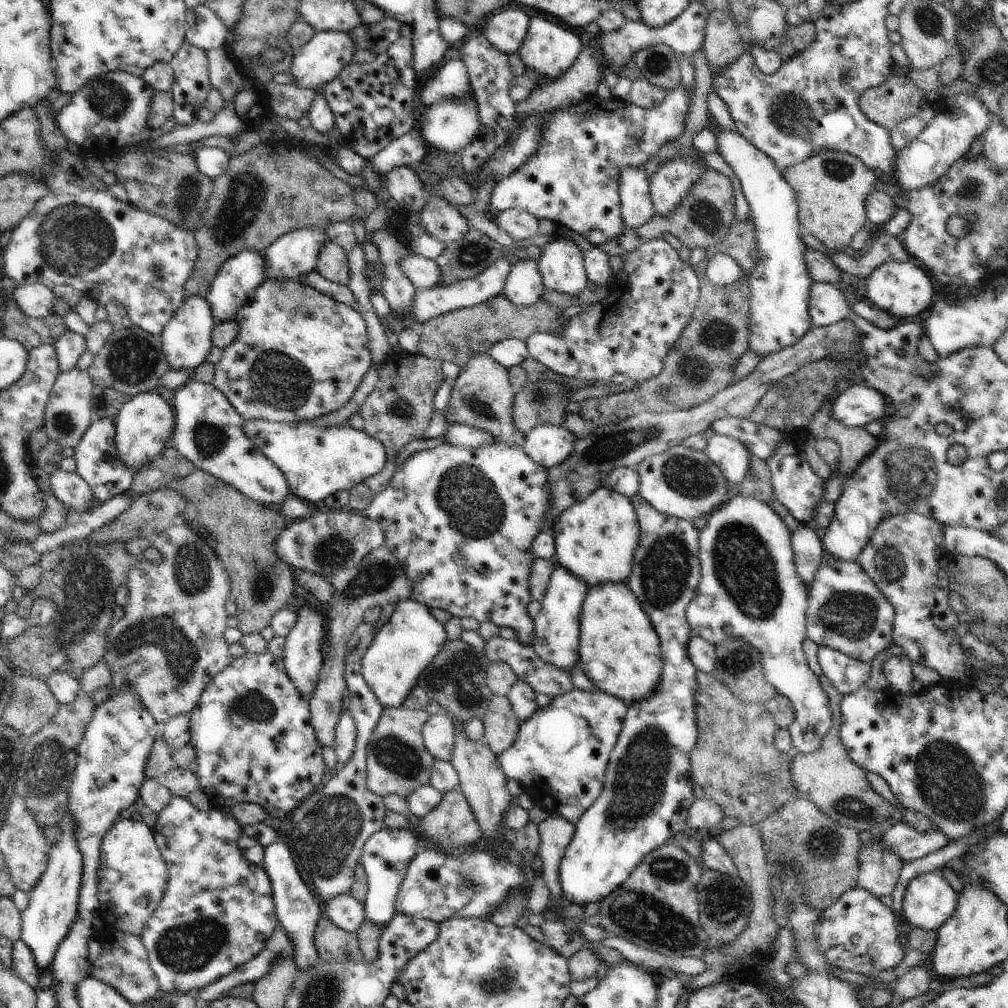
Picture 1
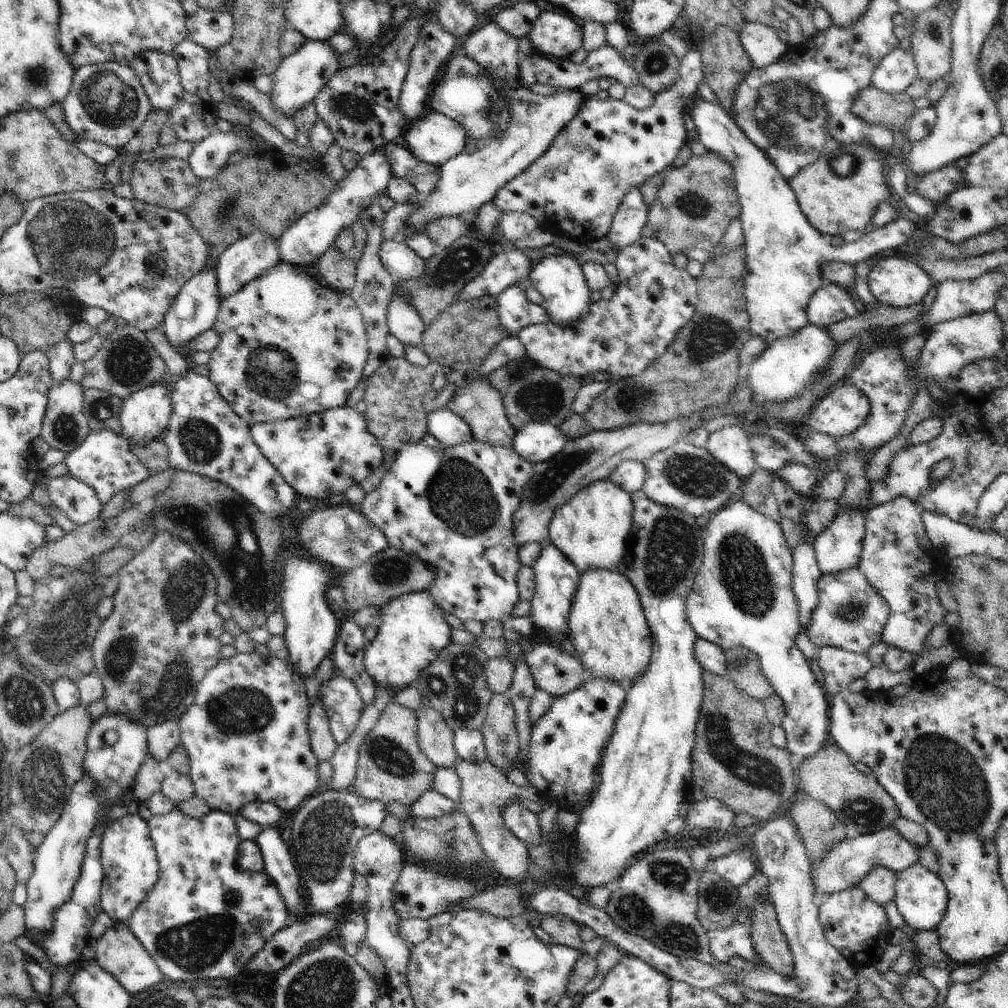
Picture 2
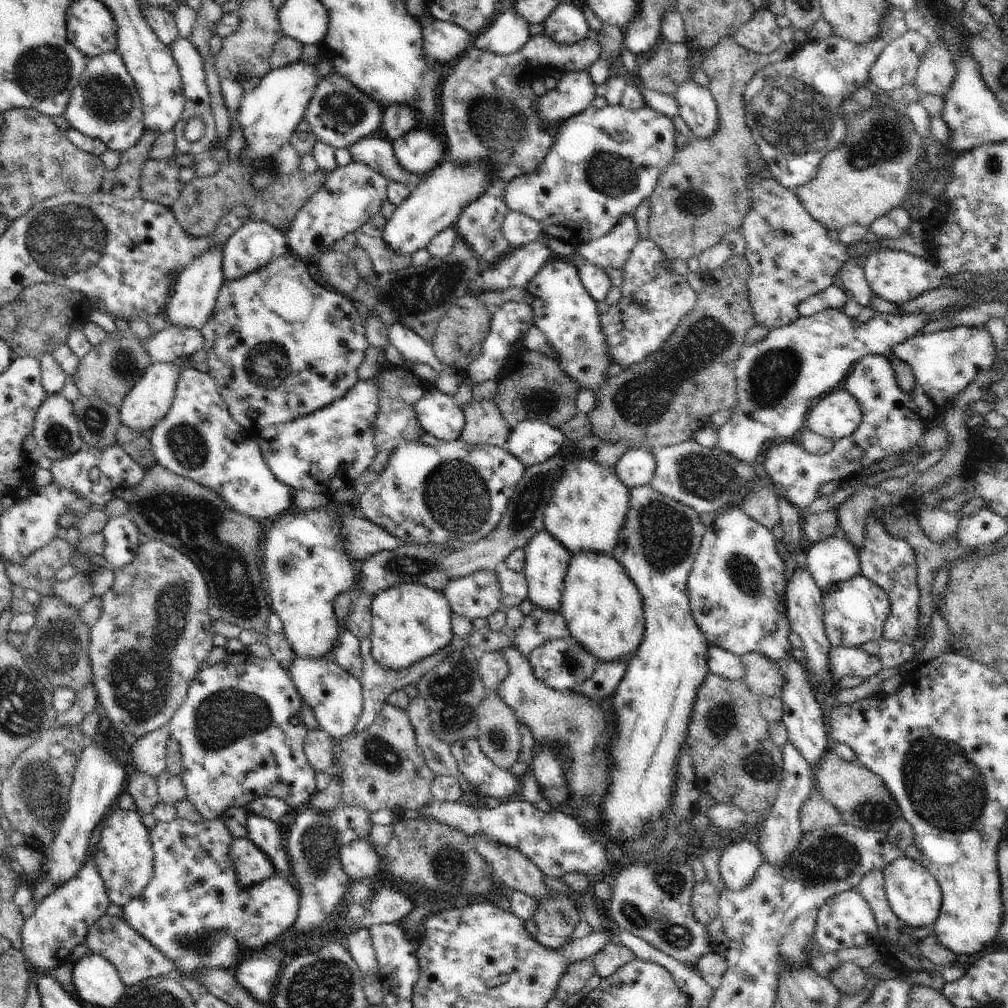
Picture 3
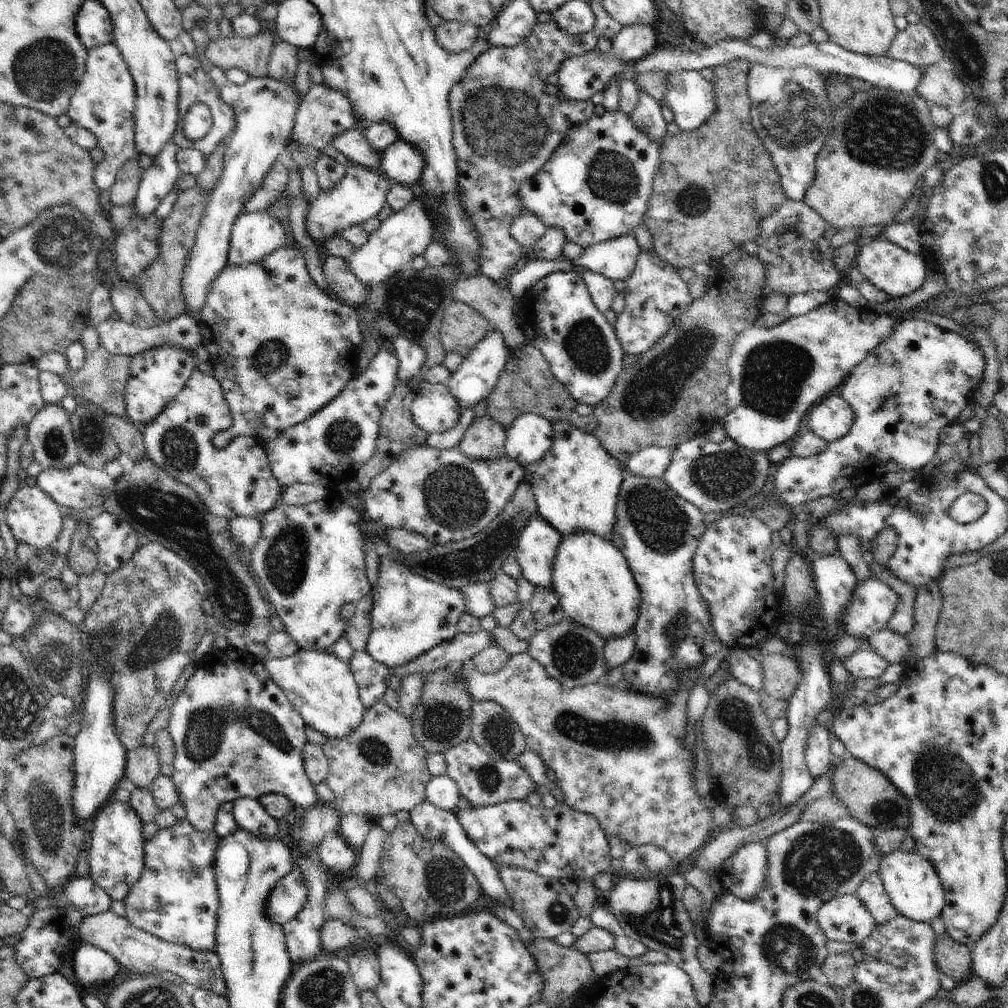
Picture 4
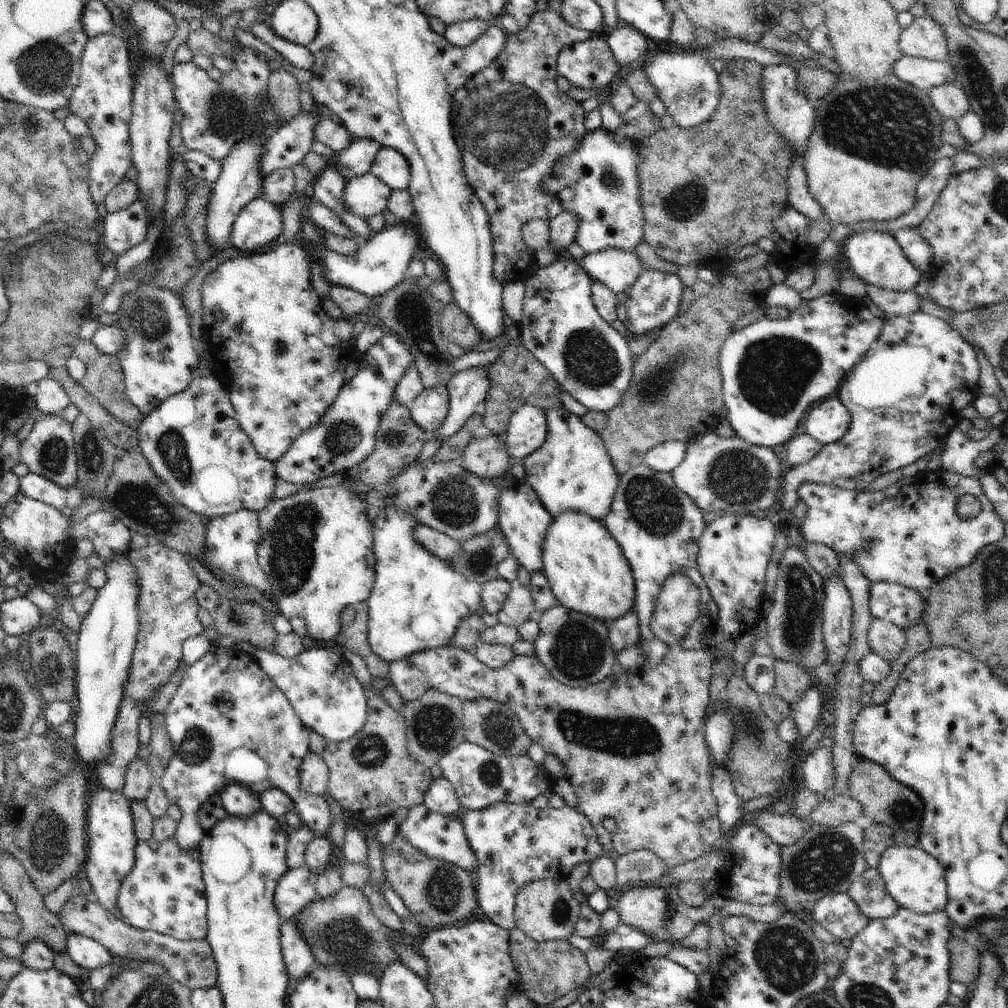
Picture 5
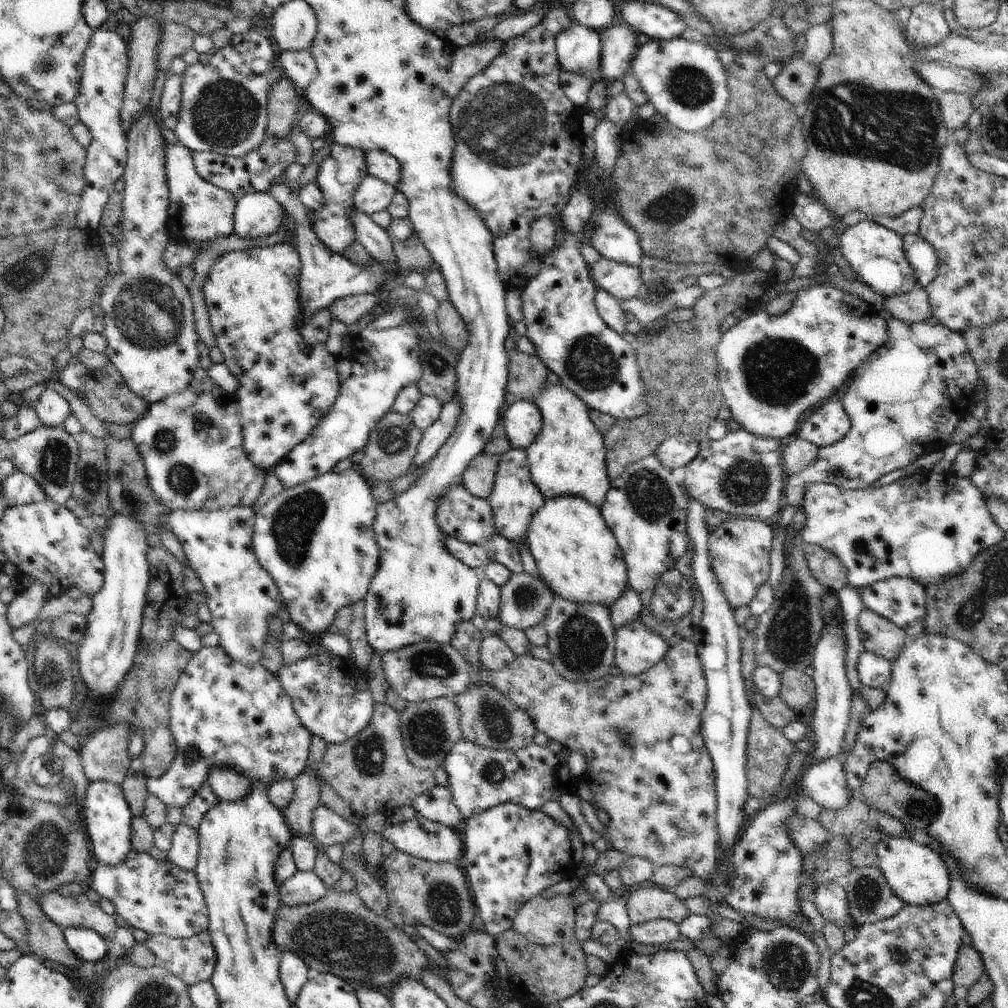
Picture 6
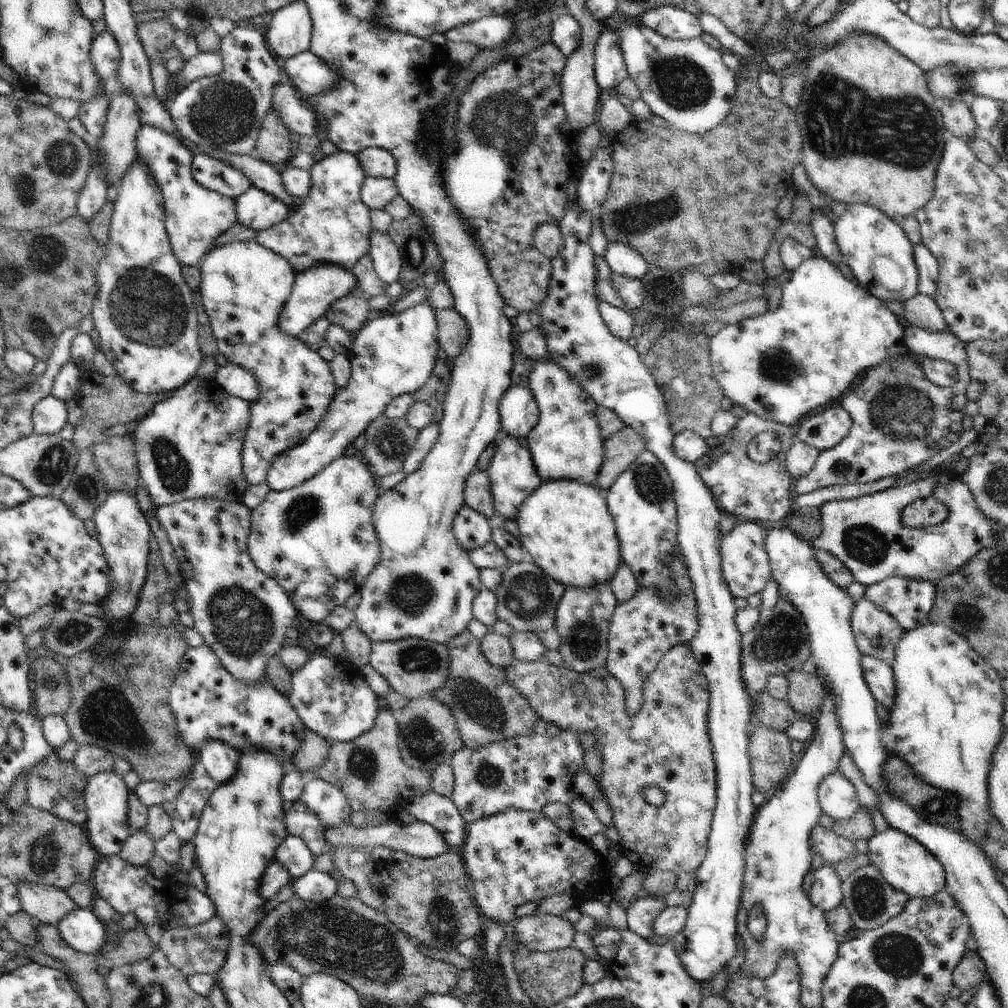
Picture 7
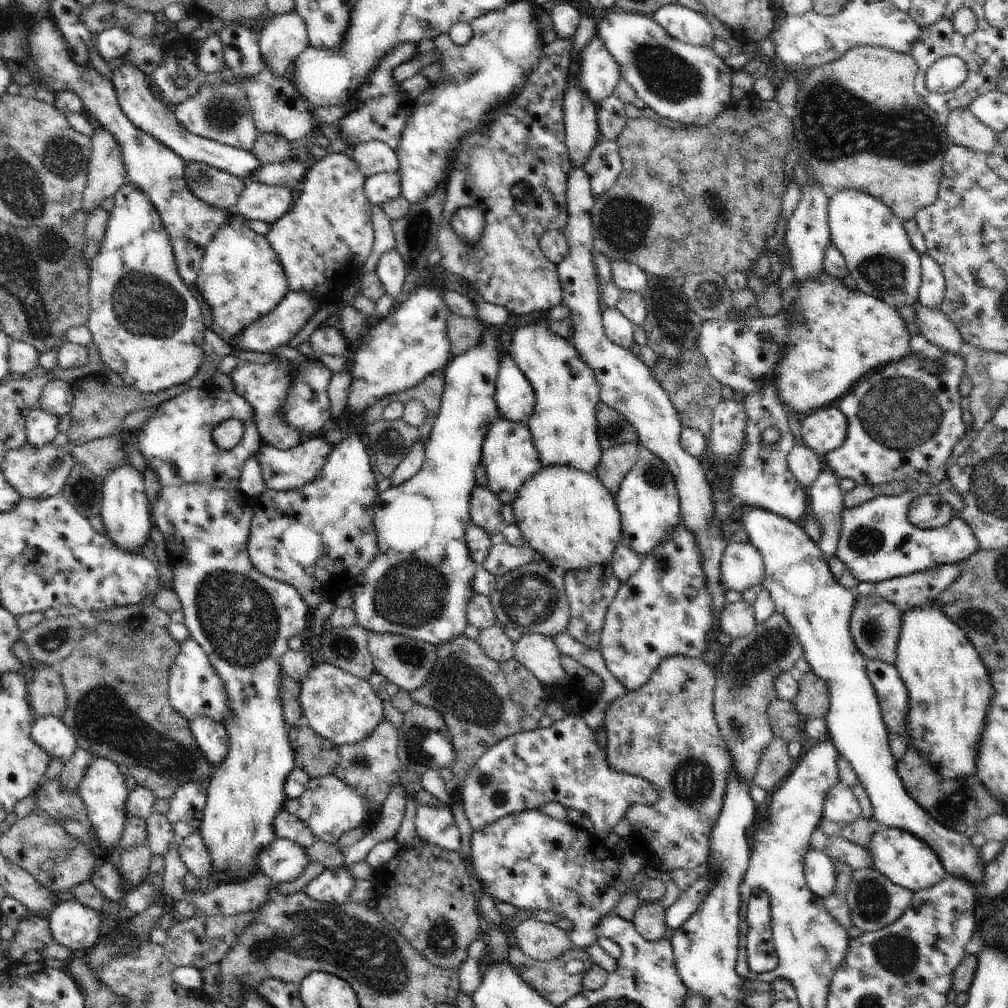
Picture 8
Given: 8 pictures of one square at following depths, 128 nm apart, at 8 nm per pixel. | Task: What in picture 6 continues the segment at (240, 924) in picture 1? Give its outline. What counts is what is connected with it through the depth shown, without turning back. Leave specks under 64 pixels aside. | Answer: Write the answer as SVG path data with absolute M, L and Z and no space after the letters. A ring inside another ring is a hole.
M130 852L118 866L95 866L88 885L108 898L133 928L149 935L190 938L208 928L208 907L195 870L182 870L170 860L157 860L149 852ZM297 871L279 886L281 906L296 908L316 902L327 893L327 889L326 884L313 871Z

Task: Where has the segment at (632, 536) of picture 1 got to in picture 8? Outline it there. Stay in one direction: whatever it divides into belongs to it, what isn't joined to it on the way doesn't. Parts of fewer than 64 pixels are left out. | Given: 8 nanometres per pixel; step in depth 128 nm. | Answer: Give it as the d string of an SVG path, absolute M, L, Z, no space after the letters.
M545 317L541 320L537 319L536 322L520 326L514 332L510 350L507 352L510 358L516 362L522 374L528 379L528 382L530 382L534 389L534 394L536 394L536 408L534 408L529 422L534 448L536 448L540 464L544 468L547 466L572 466L572 468L576 468L580 472L594 475L596 466L598 466L601 454L603 453L597 430L596 405L601 400L599 399L596 376L580 360L578 350L566 338L556 336L552 330L548 330Z

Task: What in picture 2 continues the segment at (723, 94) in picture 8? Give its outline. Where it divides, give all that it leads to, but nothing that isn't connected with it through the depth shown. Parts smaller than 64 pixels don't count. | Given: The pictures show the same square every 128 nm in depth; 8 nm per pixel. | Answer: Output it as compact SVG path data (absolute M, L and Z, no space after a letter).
M696 98L688 112L692 120L694 120L694 124L696 124L700 143L708 151L720 154L720 158L729 162L734 169L735 189L741 206L739 218L742 222L747 254L747 263L743 277L745 280L744 294L747 300L746 310L749 314L750 332L754 336L760 336L767 345L780 340L780 338L796 334L798 330L802 330L809 323L806 314L809 300L814 296L814 292L818 288L822 288L822 284L827 283L820 276L820 266L822 264L832 262L832 260L848 264L858 264L858 262L868 260L870 256L875 256L885 250L910 247L912 240L917 237L918 228L916 228L916 223L912 222L912 220L896 219L888 222L882 228L870 227L867 231L864 231L864 236L858 241L846 243L843 246L832 246L829 239L825 235L820 234L808 222L798 204L796 193L792 190L788 181L778 172L774 162L766 156L764 150L758 148L742 132L742 129L734 122L734 119L730 118L725 107Z

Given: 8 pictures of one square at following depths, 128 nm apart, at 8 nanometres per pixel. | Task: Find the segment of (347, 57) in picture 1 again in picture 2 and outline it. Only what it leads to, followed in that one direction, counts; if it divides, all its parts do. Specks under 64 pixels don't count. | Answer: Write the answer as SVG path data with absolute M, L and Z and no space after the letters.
M308 40L294 54L287 56L280 63L278 70L271 74L274 88L270 91L272 106L286 118L302 110L308 102L313 102L318 91L340 70L340 54L334 52L328 40Z

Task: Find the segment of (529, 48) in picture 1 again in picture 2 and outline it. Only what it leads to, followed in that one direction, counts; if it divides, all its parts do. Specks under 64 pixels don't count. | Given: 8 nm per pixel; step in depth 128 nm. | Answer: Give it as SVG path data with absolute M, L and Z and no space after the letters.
M542 11L529 32L529 39L536 55L570 61L570 56L583 47L583 26L566 12Z

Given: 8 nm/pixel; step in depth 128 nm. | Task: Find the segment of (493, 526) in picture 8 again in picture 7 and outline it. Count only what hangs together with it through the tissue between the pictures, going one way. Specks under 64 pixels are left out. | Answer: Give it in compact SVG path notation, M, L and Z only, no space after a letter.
M474 469L466 482L464 503L476 513L486 519L496 515L494 500L491 494L491 485L486 471Z

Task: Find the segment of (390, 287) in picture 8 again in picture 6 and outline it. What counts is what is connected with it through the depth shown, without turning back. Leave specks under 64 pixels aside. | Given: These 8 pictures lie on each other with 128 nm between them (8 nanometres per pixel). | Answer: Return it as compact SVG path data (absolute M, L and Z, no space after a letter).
M356 208L348 210L348 216L352 218L356 240L364 246L374 260L382 262L384 266L397 266L396 253L392 246L392 239L388 236L386 229L378 226L370 215L358 211Z

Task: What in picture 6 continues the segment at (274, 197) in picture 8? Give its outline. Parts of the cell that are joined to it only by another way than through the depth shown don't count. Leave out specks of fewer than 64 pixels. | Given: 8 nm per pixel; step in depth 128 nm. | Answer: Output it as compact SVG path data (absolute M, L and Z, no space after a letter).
M248 193L237 199L233 233L253 240L272 236L283 222L282 214L282 206L270 193Z

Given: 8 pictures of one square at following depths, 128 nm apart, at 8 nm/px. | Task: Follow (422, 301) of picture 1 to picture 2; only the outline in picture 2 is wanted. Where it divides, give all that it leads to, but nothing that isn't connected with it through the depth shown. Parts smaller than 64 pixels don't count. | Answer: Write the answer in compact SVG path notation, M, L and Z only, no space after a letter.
M520 249L502 252L492 257L486 268L458 292L456 302L476 300L491 295L497 297L512 284L529 278L532 264L536 261L531 253Z

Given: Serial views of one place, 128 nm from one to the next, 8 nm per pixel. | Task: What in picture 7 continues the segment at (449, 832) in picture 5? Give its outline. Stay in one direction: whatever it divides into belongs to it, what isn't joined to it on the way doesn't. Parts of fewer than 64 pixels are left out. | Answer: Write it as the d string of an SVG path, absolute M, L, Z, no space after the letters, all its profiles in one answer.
M350 821L347 824L325 830L325 840L330 846L344 847L345 845L356 846L361 850L369 852L376 846L389 847L394 851L403 851L414 857L430 859L438 857L448 848L441 838L440 832L427 823L416 821L413 824L400 824L400 822L387 821L379 826L368 825L365 828L356 828Z

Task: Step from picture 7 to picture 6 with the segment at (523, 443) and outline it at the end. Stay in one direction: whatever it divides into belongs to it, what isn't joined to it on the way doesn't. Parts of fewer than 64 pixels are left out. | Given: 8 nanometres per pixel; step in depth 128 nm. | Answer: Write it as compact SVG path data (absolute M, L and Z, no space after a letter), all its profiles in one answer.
M508 449L501 454L496 480L489 496L490 506L494 512L495 532L500 536L526 548L528 542L528 526L532 522L532 516L544 506L545 498L542 496L538 486L534 484L530 476L530 468L526 466L527 454L525 450Z

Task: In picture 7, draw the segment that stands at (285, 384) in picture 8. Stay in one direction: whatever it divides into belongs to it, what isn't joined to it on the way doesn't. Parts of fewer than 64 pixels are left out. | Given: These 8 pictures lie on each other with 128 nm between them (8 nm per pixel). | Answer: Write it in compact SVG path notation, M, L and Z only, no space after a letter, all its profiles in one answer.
M228 363L215 373L214 380L227 393L242 398L249 403L258 401L261 396L259 383L250 371L242 366Z

